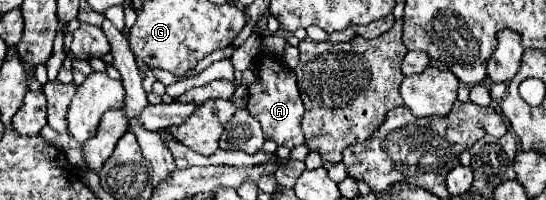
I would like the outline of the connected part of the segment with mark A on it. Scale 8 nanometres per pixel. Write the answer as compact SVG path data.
M264 56L258 62L258 78L254 84L248 86L246 110L262 124L264 136L268 140L274 140L278 146L294 148L298 144L304 144L304 134L302 134L304 104L302 104L302 98L296 86L294 70L290 70L280 58Z

